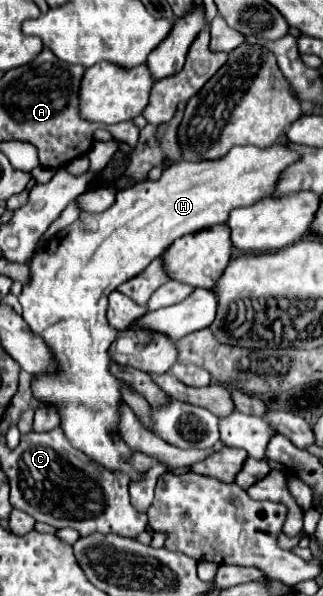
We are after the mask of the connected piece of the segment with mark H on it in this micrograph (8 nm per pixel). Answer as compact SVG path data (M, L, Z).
M246 145L230 149L228 155L216 161L176 161L160 179L144 179L118 191L114 205L106 211L82 211L72 227L54 235L48 247L34 255L30 275L44 275L44 279L28 279L18 299L30 331L50 347L56 371L36 375L32 379L32 395L56 409L60 427L72 447L110 471L124 471L130 481L144 479L148 467L162 463L140 451L132 451L126 459L116 447L116 439L120 439L120 407L124 403L122 389L132 387L110 373L108 347L116 339L116 329L106 319L108 293L144 271L178 237L226 223L232 209L268 197L280 171L296 159L298 153L286 145L268 149Z

